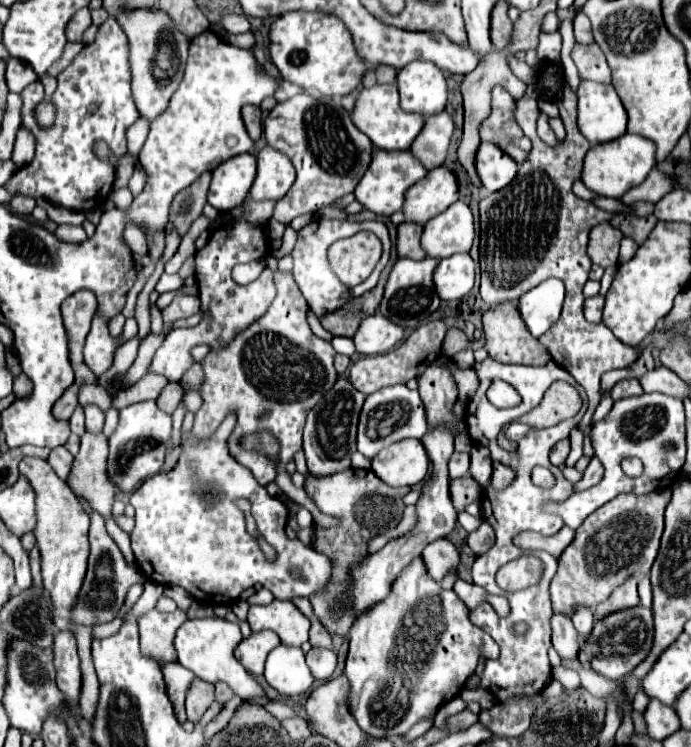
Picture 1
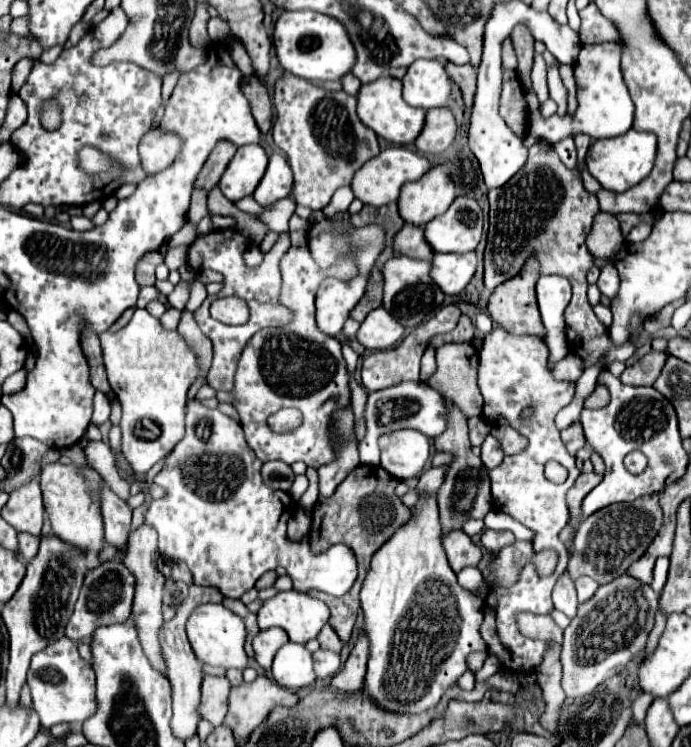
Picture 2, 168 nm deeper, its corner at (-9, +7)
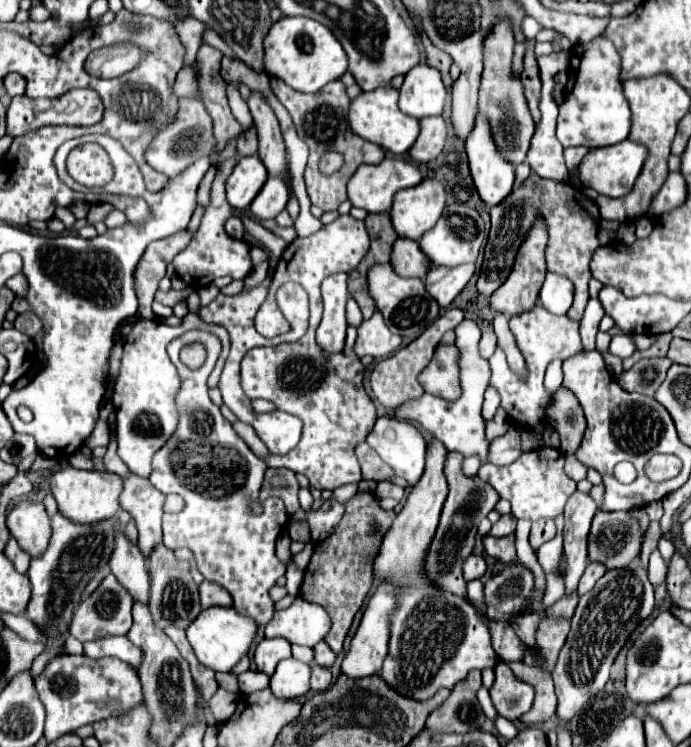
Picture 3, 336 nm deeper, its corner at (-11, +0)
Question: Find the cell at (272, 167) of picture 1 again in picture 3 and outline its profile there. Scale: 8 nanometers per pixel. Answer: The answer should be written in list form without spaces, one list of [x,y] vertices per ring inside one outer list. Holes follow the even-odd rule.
[[[269,176],[267,184],[261,188],[259,196],[251,202],[251,212],[263,220],[275,218],[281,210],[285,210],[289,200],[289,186],[281,176]]]

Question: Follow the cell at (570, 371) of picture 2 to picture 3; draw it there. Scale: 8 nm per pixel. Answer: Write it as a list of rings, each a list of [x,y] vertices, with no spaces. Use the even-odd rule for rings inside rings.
[[[559,388],[547,408],[547,422],[561,434],[561,452],[571,456],[579,448],[585,432],[585,416],[571,390]]]

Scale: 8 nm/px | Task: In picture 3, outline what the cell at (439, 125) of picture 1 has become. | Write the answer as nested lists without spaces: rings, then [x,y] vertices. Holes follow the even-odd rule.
[[[441,116],[421,118],[419,124],[421,124],[421,132],[415,146],[411,146],[409,156],[415,162],[435,160],[443,152],[445,142],[447,142],[447,124]]]

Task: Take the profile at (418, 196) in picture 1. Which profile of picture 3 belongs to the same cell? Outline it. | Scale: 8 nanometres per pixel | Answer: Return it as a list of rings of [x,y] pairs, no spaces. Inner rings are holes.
[[[427,178],[415,188],[405,188],[395,194],[391,220],[399,238],[419,240],[423,232],[431,230],[443,208],[447,206],[447,192],[439,180]]]

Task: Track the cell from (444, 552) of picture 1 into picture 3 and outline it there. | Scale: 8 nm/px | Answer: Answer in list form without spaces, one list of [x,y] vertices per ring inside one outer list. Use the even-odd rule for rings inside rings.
[[[471,554],[465,562],[463,562],[463,578],[465,580],[475,580],[481,578],[487,572],[487,562],[483,556]]]

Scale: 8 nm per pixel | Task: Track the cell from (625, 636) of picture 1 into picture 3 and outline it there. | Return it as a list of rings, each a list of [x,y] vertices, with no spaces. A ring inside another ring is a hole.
[[[639,566],[605,572],[605,576],[597,580],[595,588],[579,598],[577,610],[571,618],[569,636],[559,652],[555,668],[551,670],[555,694],[559,698],[557,716],[561,720],[571,720],[593,694],[603,690],[617,654],[631,632],[653,614],[653,606],[653,586],[647,578],[647,570]]]

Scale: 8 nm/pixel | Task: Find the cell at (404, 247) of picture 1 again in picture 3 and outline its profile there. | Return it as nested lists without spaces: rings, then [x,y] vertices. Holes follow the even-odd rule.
[[[397,238],[393,244],[391,266],[395,268],[395,272],[399,272],[399,276],[425,278],[429,270],[429,260],[415,240]]]

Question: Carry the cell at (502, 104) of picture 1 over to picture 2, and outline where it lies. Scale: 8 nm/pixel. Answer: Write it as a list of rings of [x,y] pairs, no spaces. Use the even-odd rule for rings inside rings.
[[[503,67],[503,91],[501,91],[499,113],[517,137],[525,137],[525,133],[527,133],[525,91],[521,89],[517,71],[511,71],[505,67]]]

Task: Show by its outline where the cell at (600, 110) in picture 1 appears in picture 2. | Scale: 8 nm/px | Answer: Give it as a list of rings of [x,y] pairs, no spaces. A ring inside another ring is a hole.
[[[615,41],[595,43],[595,45],[583,45],[581,53],[575,63],[575,83],[577,83],[577,109],[573,115],[563,115],[557,119],[557,115],[543,119],[537,113],[533,113],[529,121],[529,135],[533,137],[545,137],[547,141],[557,143],[557,125],[561,125],[559,137],[575,137],[579,133],[589,135],[591,139],[607,139],[623,135],[631,129],[633,123],[633,101],[629,97],[629,91],[621,77],[621,45]]]

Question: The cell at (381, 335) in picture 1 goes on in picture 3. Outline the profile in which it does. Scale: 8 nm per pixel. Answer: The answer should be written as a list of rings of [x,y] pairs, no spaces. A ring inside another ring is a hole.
[[[377,310],[369,320],[363,320],[363,324],[357,328],[355,354],[359,358],[365,354],[373,358],[387,358],[401,348],[401,342],[403,338],[389,332],[383,316],[379,316],[379,310]]]

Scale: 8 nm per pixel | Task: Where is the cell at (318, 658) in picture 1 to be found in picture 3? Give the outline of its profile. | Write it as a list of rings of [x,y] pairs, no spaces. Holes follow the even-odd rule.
[[[313,664],[311,672],[311,690],[313,692],[325,692],[331,686],[331,670],[323,668],[319,664]]]

